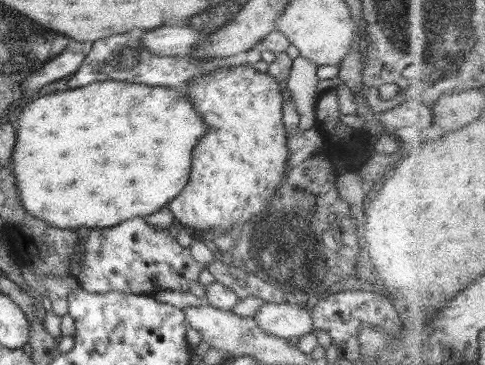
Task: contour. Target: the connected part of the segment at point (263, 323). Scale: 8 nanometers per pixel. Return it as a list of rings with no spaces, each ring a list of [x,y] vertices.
[[[284,302],[280,305],[263,303],[252,318],[266,335],[284,340],[311,333],[313,327],[307,307],[288,305]]]

